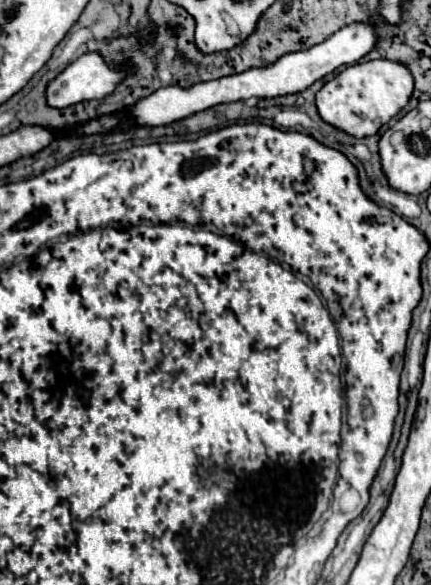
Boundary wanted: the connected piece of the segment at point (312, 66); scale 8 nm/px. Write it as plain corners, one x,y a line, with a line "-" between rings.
350,23
346,27
342,27
340,31
336,31
332,37
328,37
326,41
304,49
304,51
296,51
296,53
288,53
284,57
280,57
276,63
268,65
268,67
254,67
248,69
244,73
238,75
230,75
230,77
222,77
216,81
206,81
206,83
196,83
188,89
170,85
170,87
162,87
158,91
154,91
152,95
148,95
146,99
140,99
130,113
134,115
136,123
140,125
150,125
150,127
158,127
158,125
168,125
172,121
184,119
194,115
196,111
214,107
218,103
230,103
230,101
238,101
238,99
250,99
250,97
260,97
260,99
272,99
278,95
290,95
290,93
300,93
306,87
310,87
314,81
322,79
324,75
336,71
340,65
352,65
358,63
366,53
370,53
376,45
378,45
380,37
374,29
372,23

